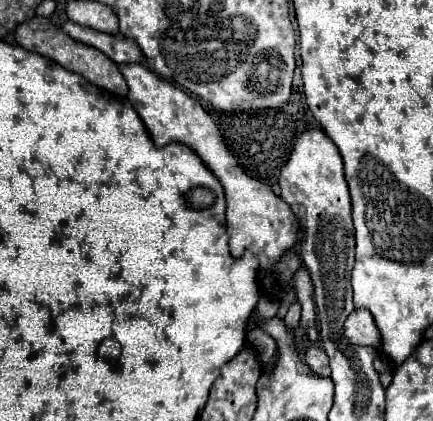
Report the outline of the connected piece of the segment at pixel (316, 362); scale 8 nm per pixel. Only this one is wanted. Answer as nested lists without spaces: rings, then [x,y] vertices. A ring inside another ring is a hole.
[[[308,348],[306,350],[306,364],[310,366],[312,372],[320,376],[330,376],[330,366],[328,366],[328,356],[322,348]]]

